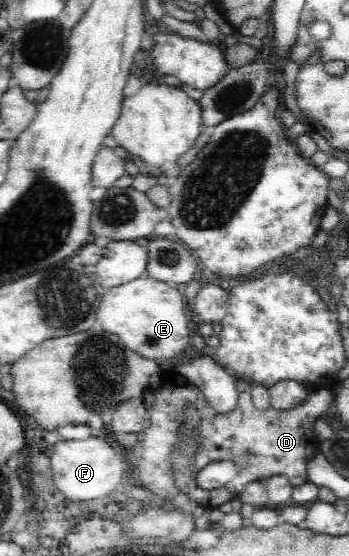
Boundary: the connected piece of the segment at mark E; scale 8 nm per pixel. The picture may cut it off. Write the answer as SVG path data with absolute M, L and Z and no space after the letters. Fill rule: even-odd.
M146 275L127 282L123 286L106 289L96 312L97 323L102 330L117 335L129 350L139 356L147 360L166 362L168 358L173 358L173 356L177 356L179 352L185 350L185 347L191 344L192 340L192 337L189 336L189 322L185 318L185 309L188 303L185 301L184 295L181 296L179 292L182 292L182 288L173 287L166 282L155 280Z

